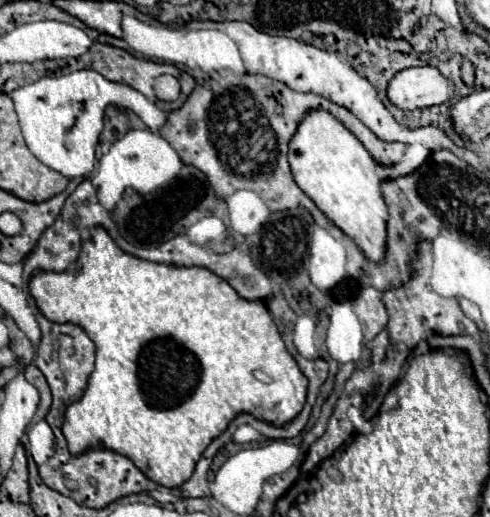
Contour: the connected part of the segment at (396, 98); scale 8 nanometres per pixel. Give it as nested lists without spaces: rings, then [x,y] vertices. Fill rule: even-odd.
[[[435,66],[401,70],[389,82],[389,100],[401,110],[417,110],[449,102],[455,84],[445,78]]]

